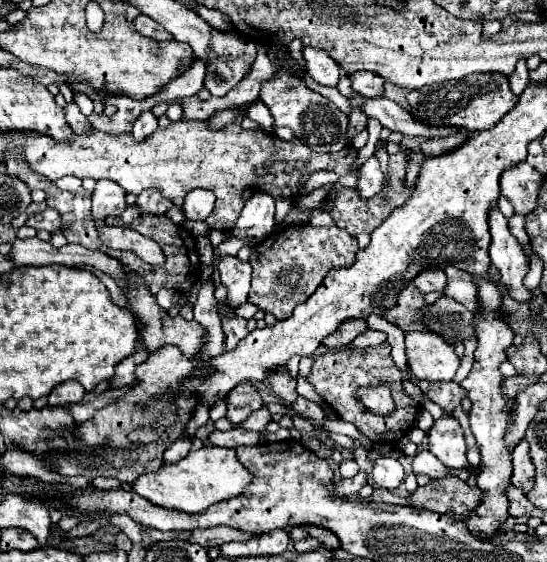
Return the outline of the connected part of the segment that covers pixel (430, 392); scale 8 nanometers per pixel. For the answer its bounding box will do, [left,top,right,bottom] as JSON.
[410,371,466,413]

